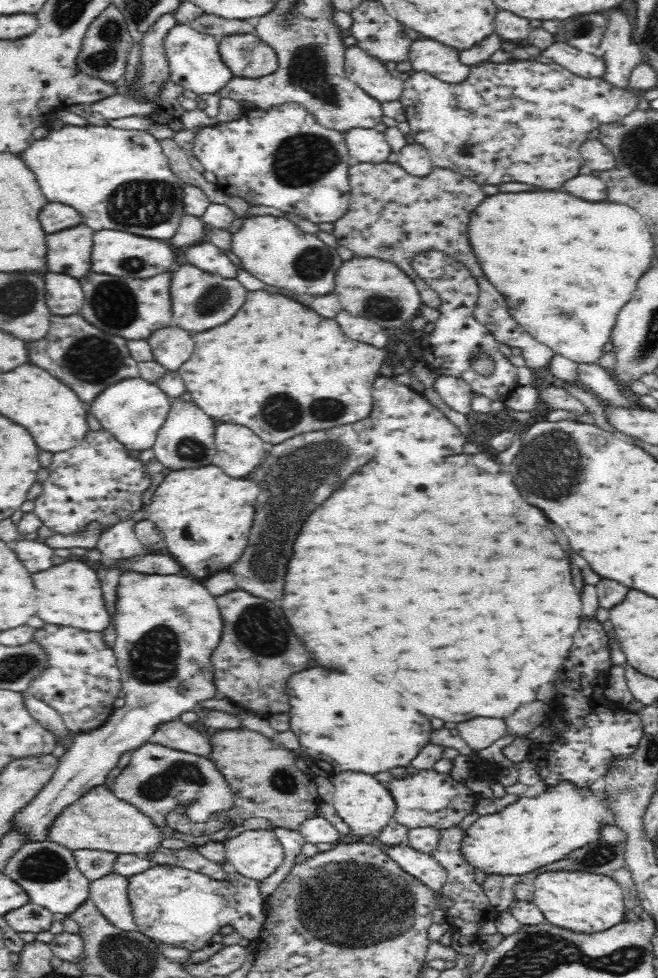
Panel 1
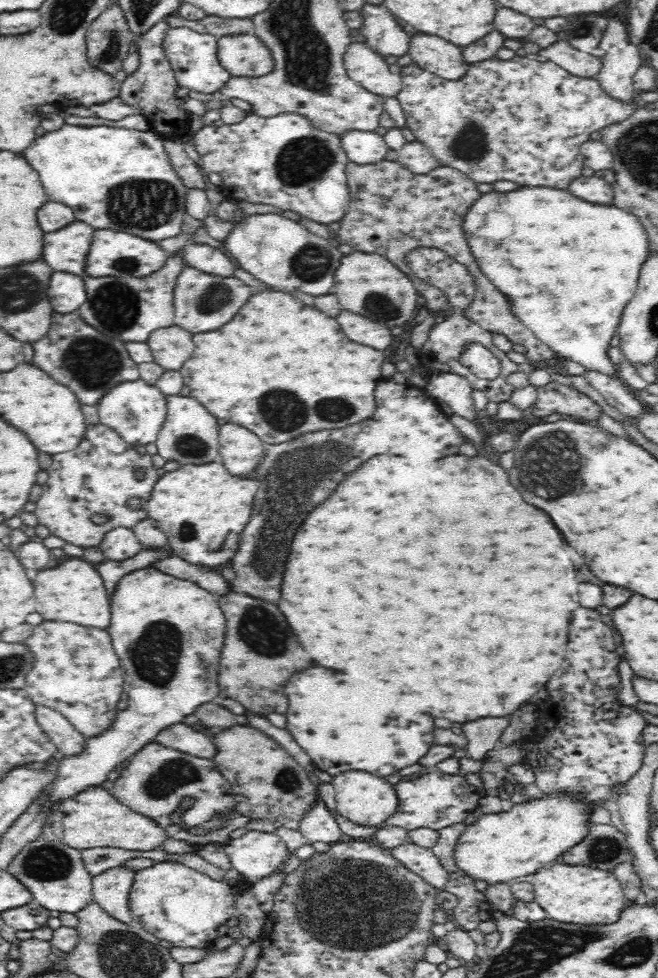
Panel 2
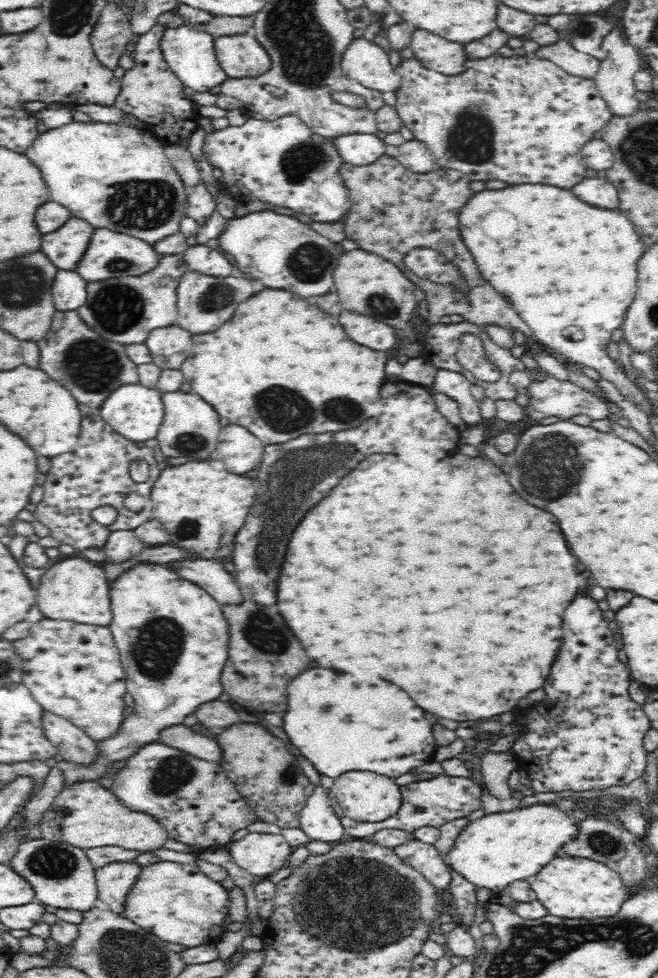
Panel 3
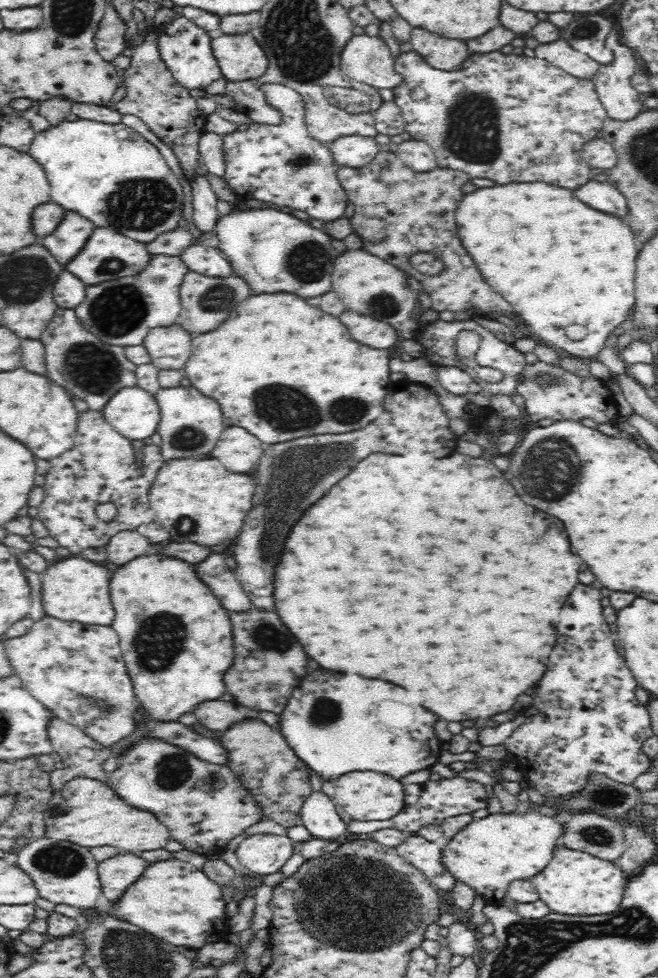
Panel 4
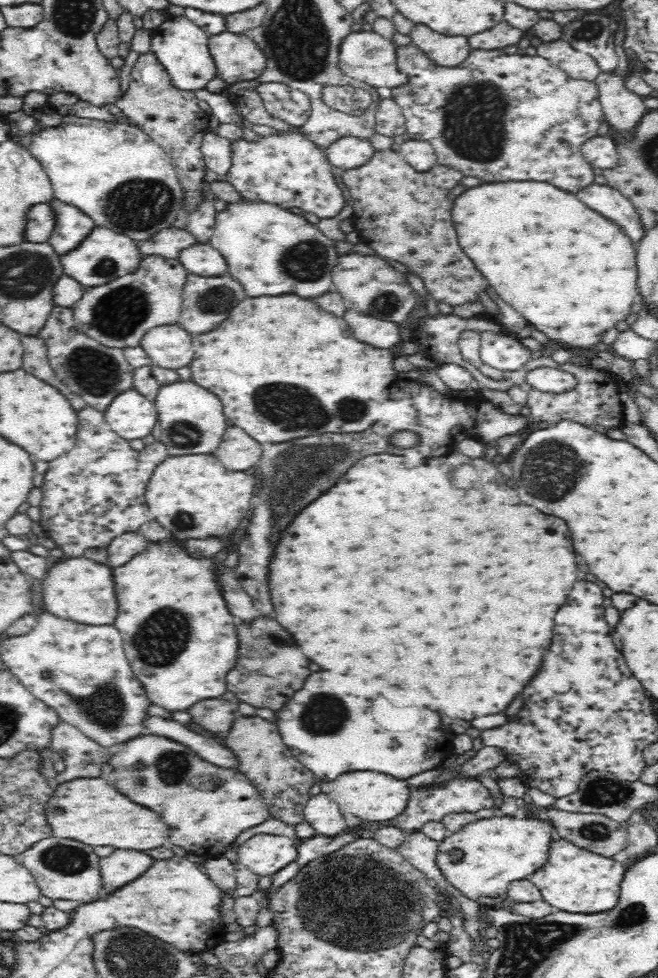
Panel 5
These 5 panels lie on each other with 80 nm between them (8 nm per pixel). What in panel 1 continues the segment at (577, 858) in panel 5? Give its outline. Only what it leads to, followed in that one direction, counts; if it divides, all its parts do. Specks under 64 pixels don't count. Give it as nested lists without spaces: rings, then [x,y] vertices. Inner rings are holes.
[[[558,870],[540,874],[532,884],[535,888],[533,904],[552,926],[564,931],[576,935],[596,935],[623,924],[629,917],[623,890],[611,879],[610,874]]]

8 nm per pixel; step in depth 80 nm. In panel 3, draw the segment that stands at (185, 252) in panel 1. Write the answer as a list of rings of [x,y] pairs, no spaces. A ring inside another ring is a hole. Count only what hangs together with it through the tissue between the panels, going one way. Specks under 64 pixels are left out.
[[[191,241],[189,247],[182,253],[190,271],[198,271],[213,277],[226,278],[232,274],[234,266],[219,248],[212,248]]]

